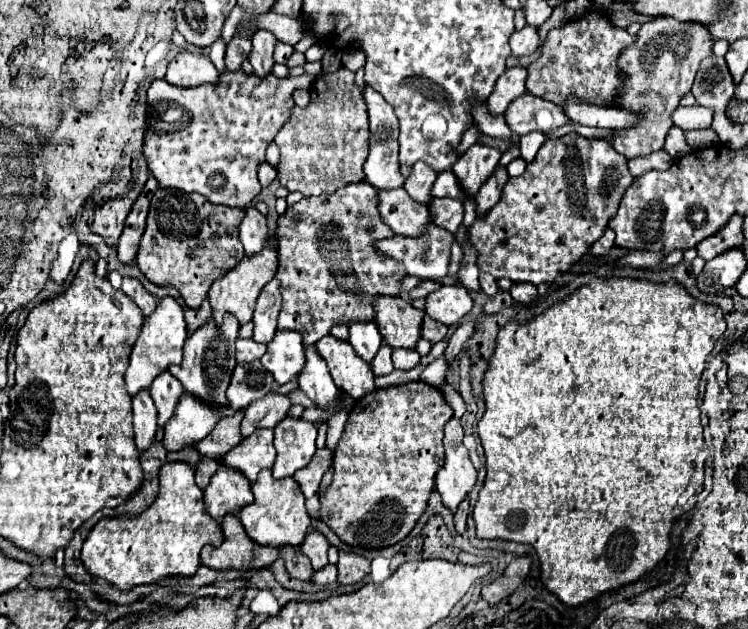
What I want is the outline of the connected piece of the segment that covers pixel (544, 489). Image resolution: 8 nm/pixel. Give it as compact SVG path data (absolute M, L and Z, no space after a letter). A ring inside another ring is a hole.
M594 276L590 284L580 286L562 302L544 310L544 314L524 324L510 320L506 326L502 326L496 338L494 354L490 356L488 368L482 378L486 412L478 422L478 434L484 446L488 474L474 508L478 538L502 538L532 544L540 558L542 580L546 588L568 606L580 606L600 592L620 588L652 570L670 548L668 534L672 522L694 506L696 494L702 490L704 484L704 462L708 458L708 452L700 424L698 384L706 364L706 356L714 350L714 344L724 334L724 330L726 322L722 310L714 304L704 304L696 300L680 282L652 282L628 276ZM690 484L692 502L678 502Z

